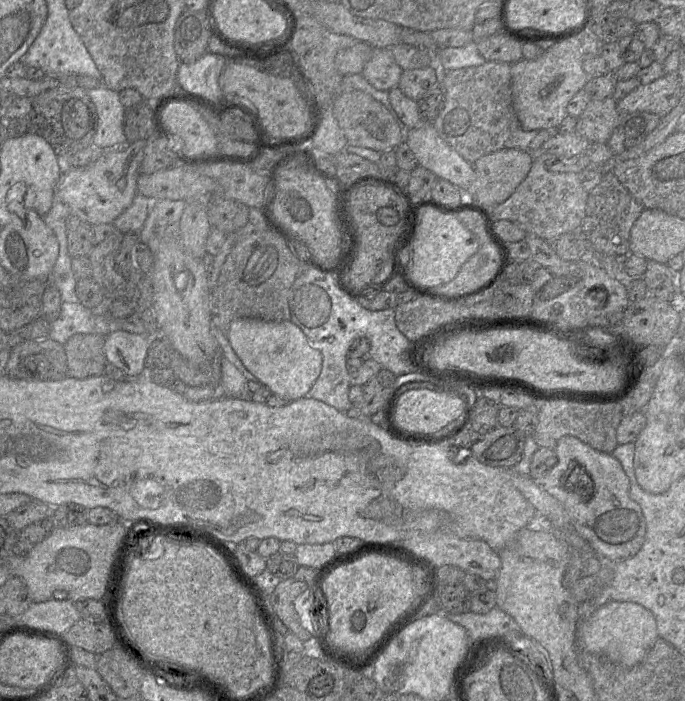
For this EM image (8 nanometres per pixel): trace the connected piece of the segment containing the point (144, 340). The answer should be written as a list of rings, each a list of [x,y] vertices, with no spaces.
[[[117,330],[105,336],[104,353],[108,362],[129,377],[137,377],[148,372],[146,356],[149,344],[148,336]]]

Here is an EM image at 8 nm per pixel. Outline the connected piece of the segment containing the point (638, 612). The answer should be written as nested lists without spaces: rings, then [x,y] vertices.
[[[610,601],[577,627],[577,646],[586,652],[631,668],[639,664],[659,638],[654,615],[632,602]]]

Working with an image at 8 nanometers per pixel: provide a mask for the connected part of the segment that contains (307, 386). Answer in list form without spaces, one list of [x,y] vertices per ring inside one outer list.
[[[238,318],[230,324],[227,338],[243,365],[270,392],[286,401],[307,396],[321,372],[320,351],[310,346],[302,330],[290,320]]]

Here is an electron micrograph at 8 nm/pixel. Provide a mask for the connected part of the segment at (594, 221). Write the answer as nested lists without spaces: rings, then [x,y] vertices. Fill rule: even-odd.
[[[604,172],[600,183],[588,193],[585,216],[578,232],[588,242],[591,254],[595,256],[627,256],[630,254],[631,229],[644,209],[644,206],[622,186],[612,172]]]

